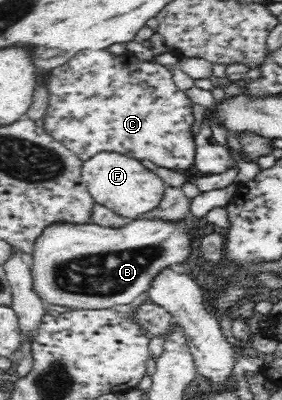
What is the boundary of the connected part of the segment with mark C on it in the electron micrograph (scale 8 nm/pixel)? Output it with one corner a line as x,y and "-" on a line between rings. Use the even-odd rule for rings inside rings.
106,49
79,52
79,56
73,56
63,66
49,71
45,85
49,102
42,128
82,161
98,152
118,152
138,161
151,160
157,166
171,170
185,170
194,164
196,155
195,136
191,131
195,122
193,103
171,77
166,66
142,62
128,51
122,56
113,55

